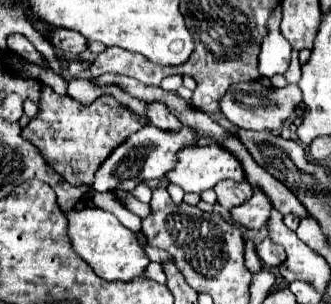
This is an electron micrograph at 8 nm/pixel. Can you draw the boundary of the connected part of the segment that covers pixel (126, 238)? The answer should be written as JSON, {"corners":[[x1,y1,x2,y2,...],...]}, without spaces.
{"corners":[[90,206,80,212,70,210,66,212,66,218,68,218,68,234,72,238,72,246,76,254,82,256,88,262,88,266,96,274,100,274,102,280,132,282,136,278,146,278,144,272,146,266,150,264,150,258,142,250,138,238,126,226,122,226,114,214]]}

